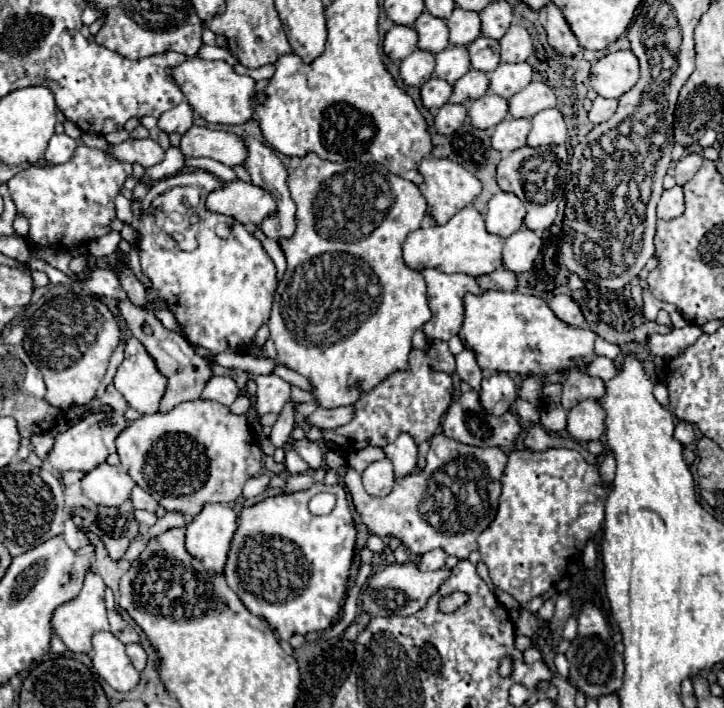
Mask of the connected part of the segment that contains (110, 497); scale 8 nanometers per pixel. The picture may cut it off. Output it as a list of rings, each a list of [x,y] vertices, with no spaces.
[[[108,463],[98,465],[82,479],[82,493],[94,503],[106,507],[120,507],[130,499],[134,489],[132,477],[122,467],[110,467]]]

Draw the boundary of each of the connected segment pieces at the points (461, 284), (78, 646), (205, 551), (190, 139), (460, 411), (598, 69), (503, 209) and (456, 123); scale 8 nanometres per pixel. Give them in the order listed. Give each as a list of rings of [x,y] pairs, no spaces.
[[[422,267],[420,275],[426,279],[426,285],[428,285],[428,305],[432,309],[432,319],[422,327],[422,331],[428,337],[428,341],[434,341],[434,339],[450,341],[452,337],[460,335],[460,329],[464,325],[464,295],[466,293],[480,295],[482,289],[480,289],[480,285],[476,285],[474,277],[468,277],[468,275],[462,275],[462,273],[448,275],[448,273],[430,269],[430,267]]]
[[[88,573],[84,579],[84,587],[80,591],[80,595],[64,605],[60,605],[54,611],[52,617],[52,629],[56,635],[60,635],[60,639],[64,641],[64,645],[74,651],[74,653],[90,653],[92,651],[92,637],[98,631],[110,631],[110,623],[108,623],[108,615],[106,615],[106,601],[104,601],[104,581],[98,573]]]
[[[204,505],[186,527],[186,551],[206,567],[208,575],[222,575],[234,531],[236,513],[228,505]]]
[[[190,127],[180,145],[186,157],[208,157],[228,167],[244,165],[244,157],[248,157],[248,145],[240,135],[208,127]]]
[[[470,389],[468,393],[462,393],[446,411],[444,423],[442,423],[442,431],[446,437],[452,437],[460,443],[466,445],[474,445],[474,447],[510,447],[514,445],[514,441],[520,437],[522,427],[520,427],[520,419],[514,411],[508,411],[500,417],[492,417],[490,413],[486,413],[486,409],[480,405],[480,395],[478,391]]]
[[[616,51],[606,57],[602,57],[598,63],[590,69],[590,81],[594,91],[600,97],[622,97],[626,91],[630,91],[640,77],[638,71],[638,59],[636,55],[628,51]]]
[[[498,191],[488,201],[486,211],[486,229],[500,237],[510,237],[524,225],[524,203],[514,193]]]
[[[446,103],[438,109],[436,113],[436,129],[444,135],[454,133],[466,119],[468,109],[466,105],[456,105],[456,103]]]

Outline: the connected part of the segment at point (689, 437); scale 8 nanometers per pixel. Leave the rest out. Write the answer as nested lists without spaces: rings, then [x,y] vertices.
[[[680,421],[680,423],[676,425],[674,437],[676,437],[682,445],[692,445],[692,443],[698,441],[696,431],[694,431],[694,425],[690,425],[690,423],[686,423],[686,421]]]

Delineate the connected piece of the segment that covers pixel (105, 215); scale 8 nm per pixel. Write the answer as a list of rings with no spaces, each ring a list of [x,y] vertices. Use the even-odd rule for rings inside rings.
[[[78,145],[72,159],[62,163],[62,165],[30,167],[30,169],[24,169],[18,175],[14,175],[8,181],[8,189],[10,189],[10,195],[16,203],[18,213],[24,215],[30,223],[30,233],[28,233],[30,245],[40,247],[40,249],[58,249],[60,247],[62,251],[72,251],[80,245],[82,247],[88,245],[90,241],[94,241],[102,235],[108,235],[110,233],[110,221],[116,217],[114,199],[116,199],[122,183],[126,181],[126,177],[130,177],[130,173],[132,173],[130,163],[116,161],[114,157],[104,155],[98,149]]]

